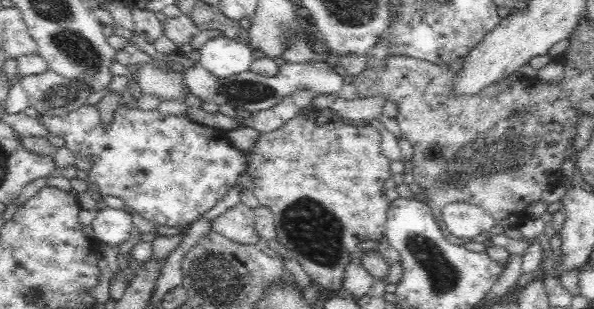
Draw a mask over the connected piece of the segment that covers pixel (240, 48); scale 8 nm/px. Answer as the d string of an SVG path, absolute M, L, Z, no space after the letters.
M224 36L207 41L199 52L199 63L210 73L223 78L248 70L254 60L249 45Z

